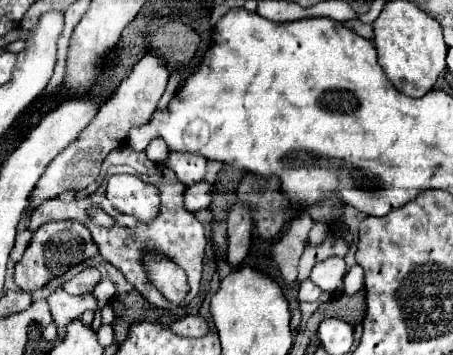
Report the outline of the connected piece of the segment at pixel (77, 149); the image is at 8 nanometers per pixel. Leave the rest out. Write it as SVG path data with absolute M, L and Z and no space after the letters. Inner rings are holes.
M148 52L140 62L136 62L132 72L116 88L114 96L106 104L102 104L100 114L94 118L92 126L88 126L88 130L84 130L84 134L80 134L80 140L76 140L68 150L64 150L64 154L60 154L48 166L48 170L42 174L42 178L38 180L38 184L34 186L34 190L30 194L30 202L28 202L26 210L34 212L38 206L42 206L42 202L58 198L66 190L78 192L78 190L84 190L86 186L90 186L92 182L96 182L104 158L112 150L120 148L126 142L128 132L132 128L146 126L150 122L150 118L156 110L156 104L166 90L168 76L170 76L170 70L156 52Z

